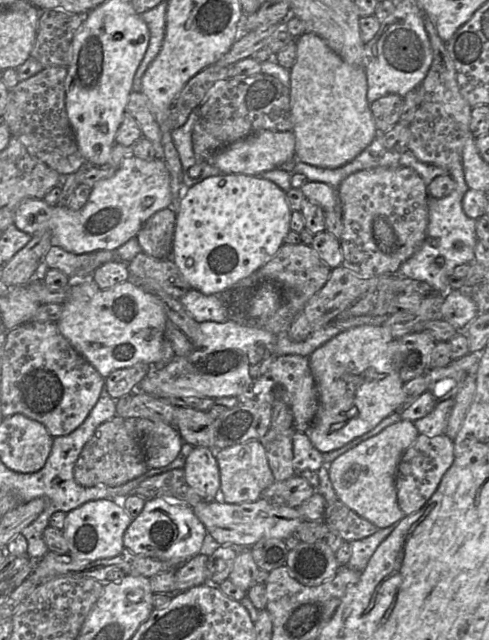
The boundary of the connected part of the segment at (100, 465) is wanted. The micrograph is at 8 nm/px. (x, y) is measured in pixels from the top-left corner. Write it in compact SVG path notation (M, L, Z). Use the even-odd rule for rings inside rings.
M113 417L97 427L83 447L74 467L74 479L84 487L98 484L119 486L148 471L143 441L136 430L138 418Z

